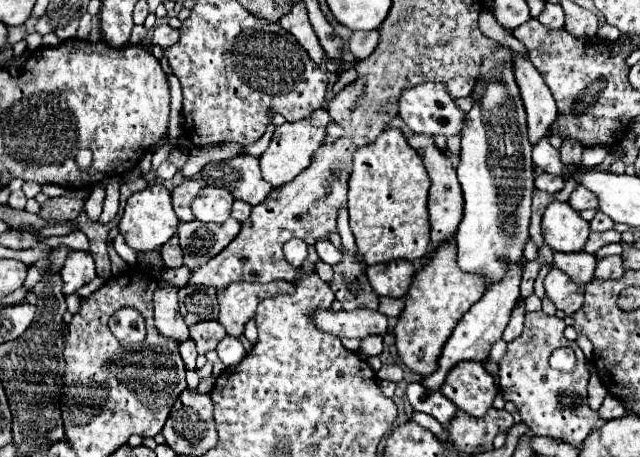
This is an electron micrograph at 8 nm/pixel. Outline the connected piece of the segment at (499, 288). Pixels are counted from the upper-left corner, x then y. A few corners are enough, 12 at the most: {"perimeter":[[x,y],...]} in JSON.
{"perimeter":[[523,267],[487,287],[421,377],[437,391],[461,361],[487,359],[519,299]]}

